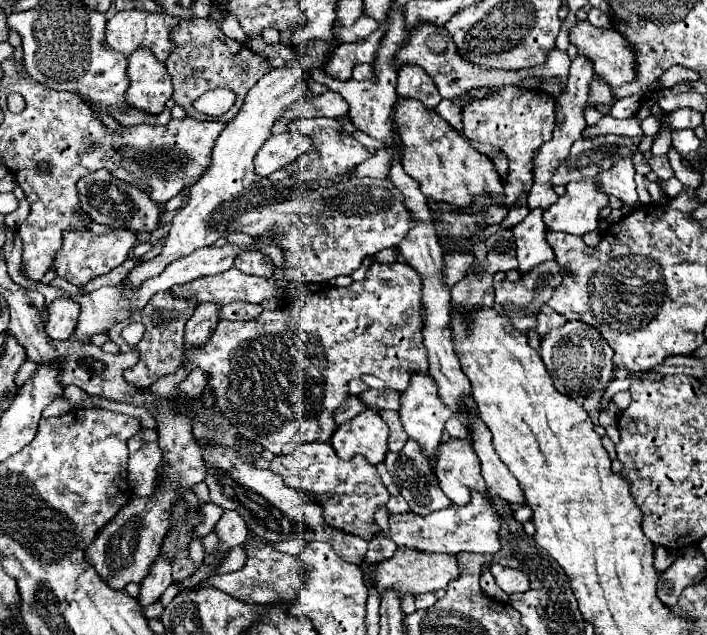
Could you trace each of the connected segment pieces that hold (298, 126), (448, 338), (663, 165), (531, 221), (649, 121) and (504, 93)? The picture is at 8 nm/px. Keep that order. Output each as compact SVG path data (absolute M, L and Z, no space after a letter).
M296 118L290 122L290 132L308 136L312 140L312 148L316 148L316 152L318 152L318 158L314 162L310 162L304 170L296 170L292 174L294 180L300 184L306 184L312 180L332 180L332 178L336 178L336 174L350 172L356 164L360 164L372 156L370 152L366 152L364 146L360 146L358 140L354 140L352 136L346 136L340 130L340 122L334 118Z
M396 154L394 160L392 160L388 180L392 180L392 184L396 184L396 188L400 188L400 192L404 194L404 200L406 200L406 208L412 212L412 218L414 218L414 228L400 242L400 250L402 250L402 256L406 258L406 262L420 274L422 284L424 284L424 296L422 296L422 300L424 300L424 304L422 304L424 328L422 328L422 336L424 336L424 346L426 346L426 352L428 352L428 368L430 368L430 374L434 376L434 380L438 384L440 398L460 418L460 412L456 412L456 400L460 400L460 396L464 396L464 392L472 392L472 386L470 386L470 380L466 378L466 374L460 368L460 360L458 360L458 356L454 352L454 344L452 344L450 288L444 284L444 278L442 278L442 268L444 268L442 252L444 250L438 244L434 220L432 220L428 206L426 206L428 198L420 192L420 188L416 188L416 180L412 180L408 174L404 174L404 168L400 164L400 154Z
M664 154L664 156L652 156L652 158L648 158L648 166L650 166L650 170L652 170L662 182L668 180L670 176L674 176L674 170L672 170L666 154Z
M542 208L530 210L530 214L514 226L514 242L516 242L516 256L520 262L520 272L528 272L534 266L552 260L554 250L546 242L546 228L542 222Z
M662 111L656 115L652 114L643 120L639 119L637 115L634 115L633 118L639 123L644 135L653 136L653 134L659 132L661 119L666 117L668 114L669 112Z
M504 86L500 92L492 94L490 98L474 100L462 108L464 134L482 144L498 146L508 156L508 162L510 162L510 176L508 176L508 184L504 184L504 196L478 196L474 204L466 208L464 212L480 212L480 210L486 210L494 202L512 206L514 202L518 202L522 194L526 194L532 188L534 156L536 156L536 150L552 138L554 116L556 116L556 106L550 94L538 92L538 90L516 88L516 86Z

